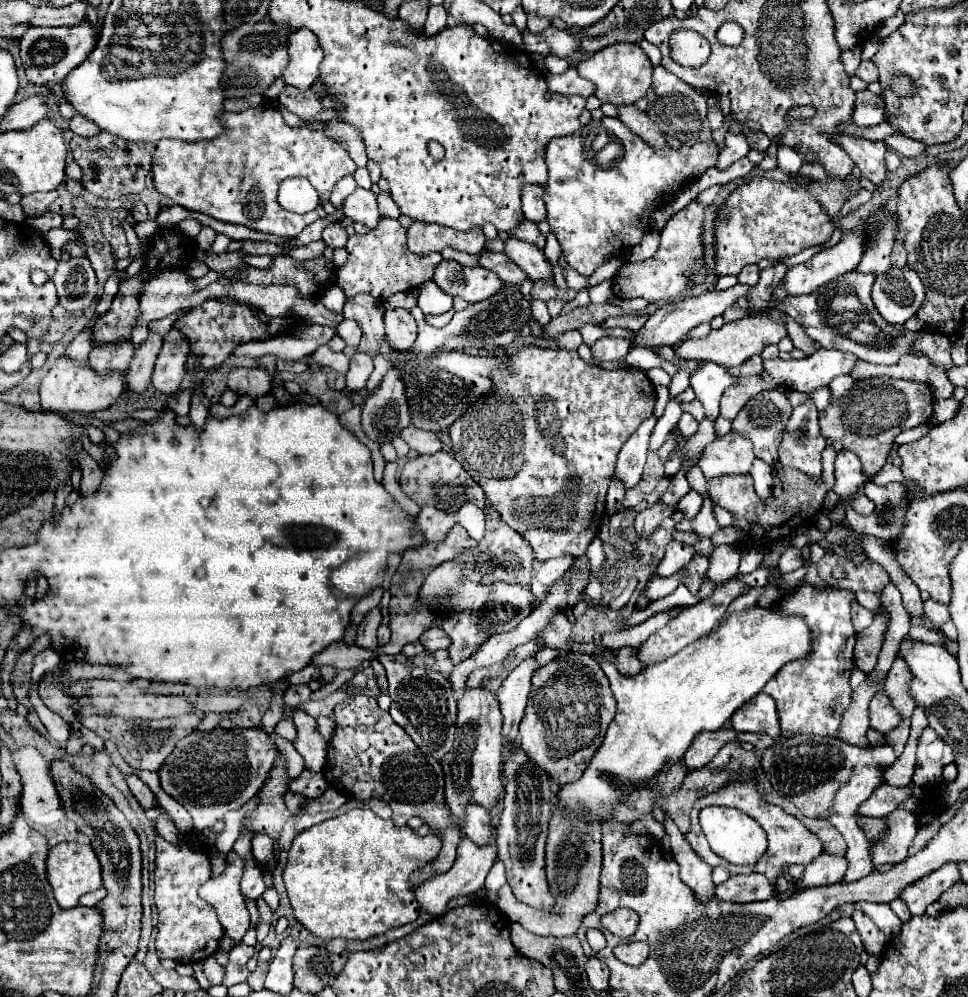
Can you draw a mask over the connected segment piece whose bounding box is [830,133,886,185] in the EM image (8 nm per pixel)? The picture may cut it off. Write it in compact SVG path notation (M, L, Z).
M838 133L830 137L836 145L840 145L850 155L850 159L862 171L862 175L868 177L874 185L880 185L886 179L886 163L884 163L886 143L884 141L868 141L846 133Z

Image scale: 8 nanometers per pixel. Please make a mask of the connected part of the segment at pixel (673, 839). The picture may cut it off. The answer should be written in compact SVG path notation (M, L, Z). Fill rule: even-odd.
M666 813L666 821L664 821L664 831L666 837L670 839L670 847L674 853L676 863L680 865L680 875L684 879L684 883L688 883L694 891L696 897L700 901L708 901L714 897L714 883L712 883L712 867L706 865L690 847L690 843L686 841L686 837L680 833L680 829L676 827L676 823L670 819L670 815Z

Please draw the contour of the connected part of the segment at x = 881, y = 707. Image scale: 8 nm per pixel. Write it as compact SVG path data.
M878 693L870 701L870 729L888 735L902 723L902 715L892 707L886 693Z

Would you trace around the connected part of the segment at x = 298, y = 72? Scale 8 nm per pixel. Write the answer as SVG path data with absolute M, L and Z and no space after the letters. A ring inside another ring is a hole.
M298 29L288 37L288 65L282 73L282 81L298 87L308 89L318 79L318 67L324 59L318 41L314 39L312 31Z

